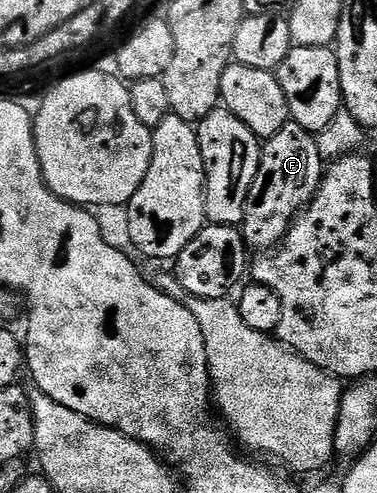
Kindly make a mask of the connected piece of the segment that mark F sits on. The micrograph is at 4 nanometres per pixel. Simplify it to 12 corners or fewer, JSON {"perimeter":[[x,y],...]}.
{"perimeter":[[289,120],[262,143],[241,223],[278,247],[319,191],[316,135]]}

